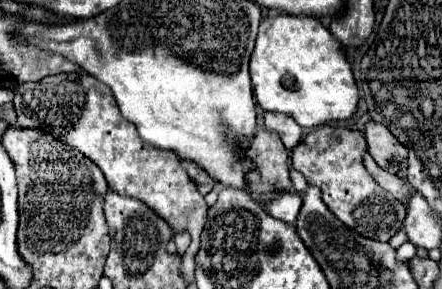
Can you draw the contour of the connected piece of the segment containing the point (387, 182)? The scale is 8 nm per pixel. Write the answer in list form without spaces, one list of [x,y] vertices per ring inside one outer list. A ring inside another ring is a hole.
[[[365,153],[363,155],[363,165],[367,167],[367,171],[371,173],[371,177],[385,189],[385,191],[389,191],[395,199],[399,199],[399,201],[407,201],[407,197],[409,197],[409,187],[407,187],[407,183],[403,181],[403,179],[399,179],[399,177],[395,177],[395,175],[391,175],[391,173],[387,173],[385,169],[381,169],[375,161],[373,161],[373,157],[369,155],[369,153]]]

